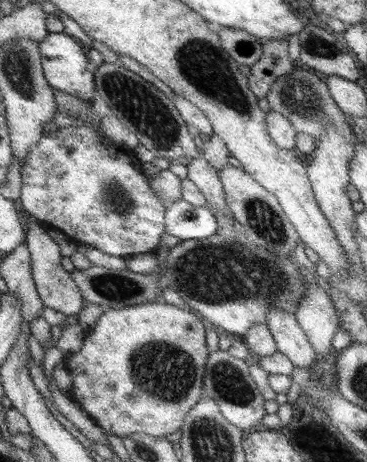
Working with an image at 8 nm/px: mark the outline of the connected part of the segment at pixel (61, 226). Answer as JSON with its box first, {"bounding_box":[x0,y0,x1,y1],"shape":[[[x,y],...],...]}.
{"bounding_box":[21,100,165,258],"shape":[[[91,100],[87,101],[87,105],[89,112],[86,117],[78,117],[77,123],[71,127],[44,134],[38,145],[31,149],[22,173],[21,205],[26,213],[42,224],[51,224],[78,243],[93,246],[106,254],[126,258],[145,252],[153,253],[165,233],[165,205],[154,188],[149,187],[147,177],[135,167],[133,150],[99,132],[102,118],[93,108]]]}

